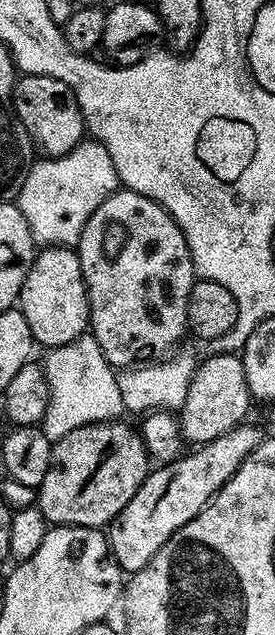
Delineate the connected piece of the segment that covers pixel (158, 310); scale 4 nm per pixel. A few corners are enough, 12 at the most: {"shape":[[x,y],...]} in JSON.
{"shape":[[107,196],[77,253],[112,368],[188,335],[197,279],[156,200]]}

